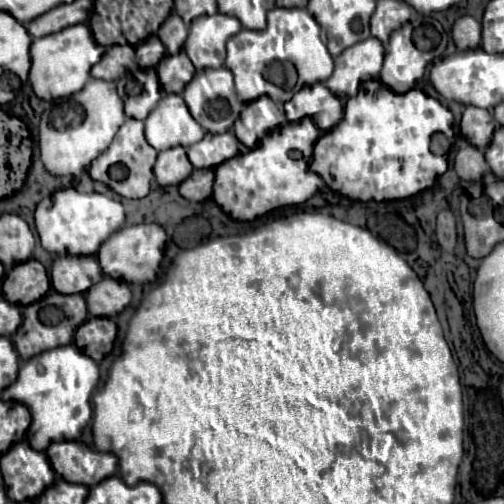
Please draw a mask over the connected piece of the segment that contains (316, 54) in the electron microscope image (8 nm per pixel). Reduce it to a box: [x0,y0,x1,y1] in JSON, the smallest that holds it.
[226,9,334,103]

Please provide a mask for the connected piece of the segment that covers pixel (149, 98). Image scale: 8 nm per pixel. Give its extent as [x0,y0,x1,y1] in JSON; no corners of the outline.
[124,69,162,119]

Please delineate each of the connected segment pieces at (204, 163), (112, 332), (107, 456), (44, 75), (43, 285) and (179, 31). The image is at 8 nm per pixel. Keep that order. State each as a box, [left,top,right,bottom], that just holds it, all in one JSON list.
[[188,131,238,169],[74,317,116,361],[44,441,118,487],[30,23,104,101],[2,259,50,307],[158,13,188,55]]

